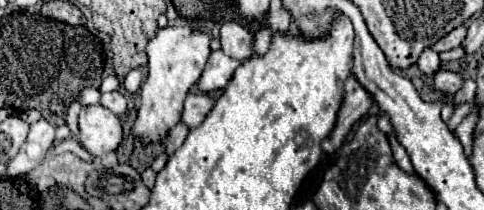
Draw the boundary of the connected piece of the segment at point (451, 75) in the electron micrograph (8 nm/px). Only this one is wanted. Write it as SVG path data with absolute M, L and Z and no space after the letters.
M440 69L436 75L434 75L434 87L440 91L440 93L456 93L464 83L464 77L460 71L444 71Z

